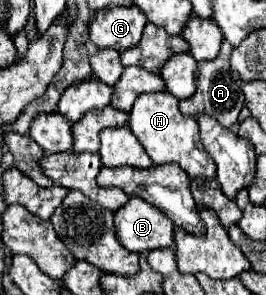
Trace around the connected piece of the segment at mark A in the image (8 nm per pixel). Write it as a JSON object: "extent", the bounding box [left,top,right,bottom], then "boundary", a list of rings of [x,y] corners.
{"extent":[179,41,245,127],"boundary":[[[223,41],[223,47],[221,47],[221,53],[219,53],[217,59],[207,61],[207,63],[199,63],[199,79],[197,79],[195,95],[189,97],[189,99],[183,99],[179,103],[179,109],[183,111],[183,115],[197,117],[201,113],[207,113],[207,115],[215,117],[223,127],[231,127],[231,125],[237,123],[239,111],[245,103],[245,97],[243,97],[243,91],[241,91],[243,81],[239,79],[239,73],[229,69],[231,51],[233,51],[233,47],[227,41]]]}

